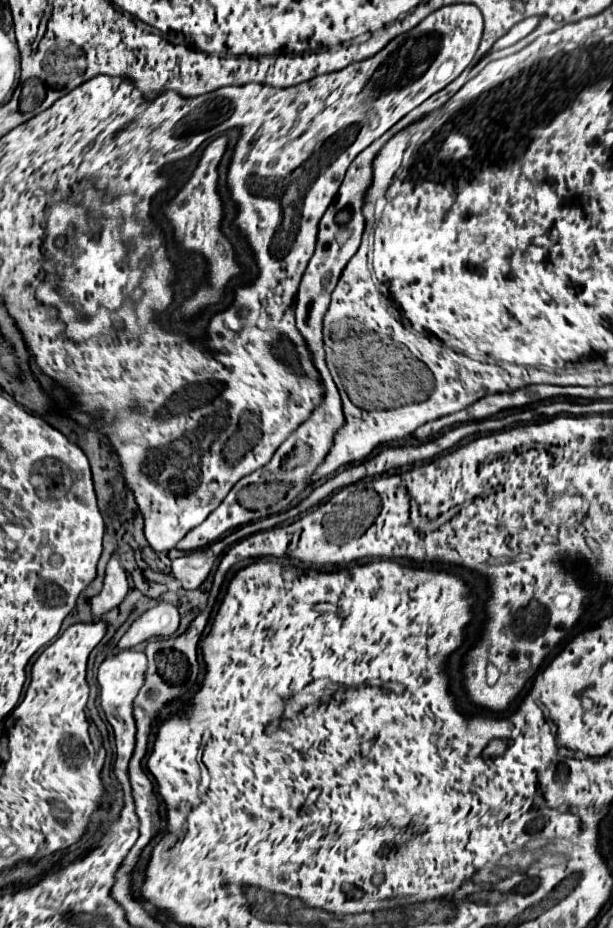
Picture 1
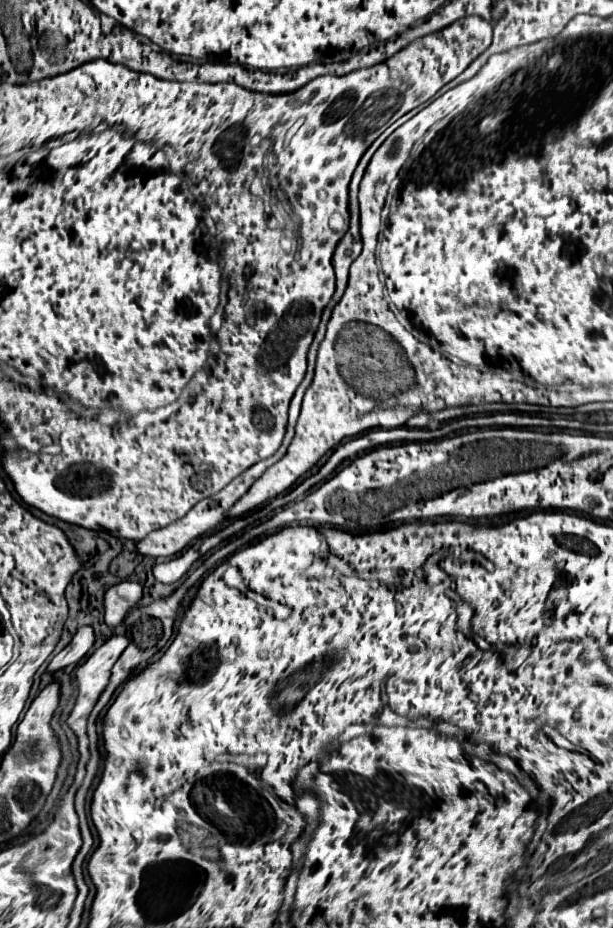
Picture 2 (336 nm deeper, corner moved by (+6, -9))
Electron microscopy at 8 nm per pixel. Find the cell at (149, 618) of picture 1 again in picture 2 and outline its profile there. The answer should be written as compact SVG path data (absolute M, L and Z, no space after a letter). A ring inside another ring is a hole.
M121 581L113 587L109 587L105 591L105 601L103 601L103 605L105 605L105 623L111 629L117 627L123 621L125 613L139 603L141 595L143 595L141 585L133 583L133 581Z

